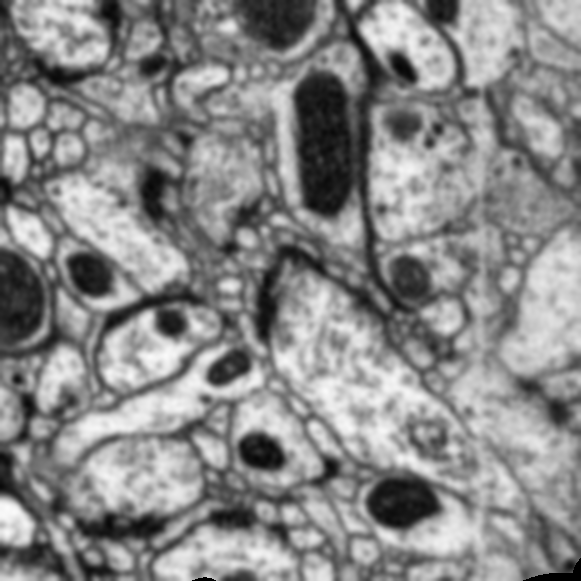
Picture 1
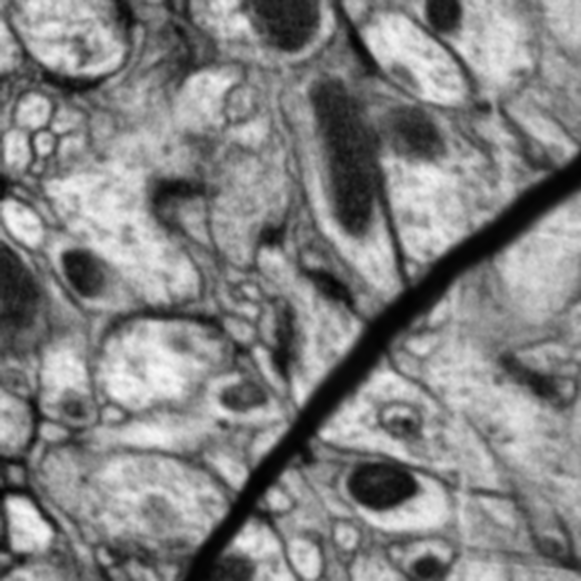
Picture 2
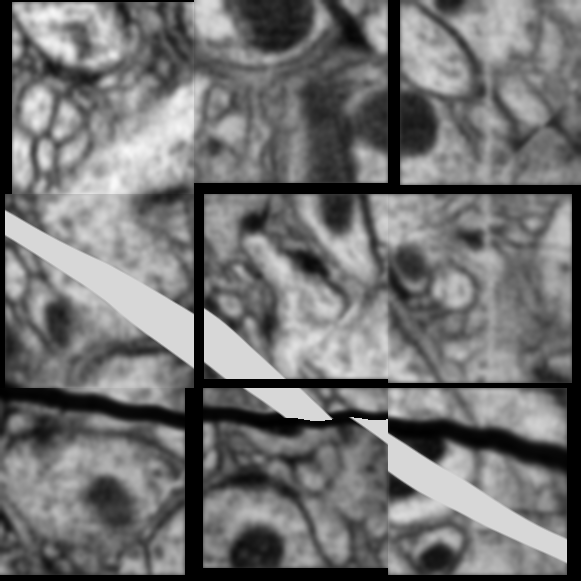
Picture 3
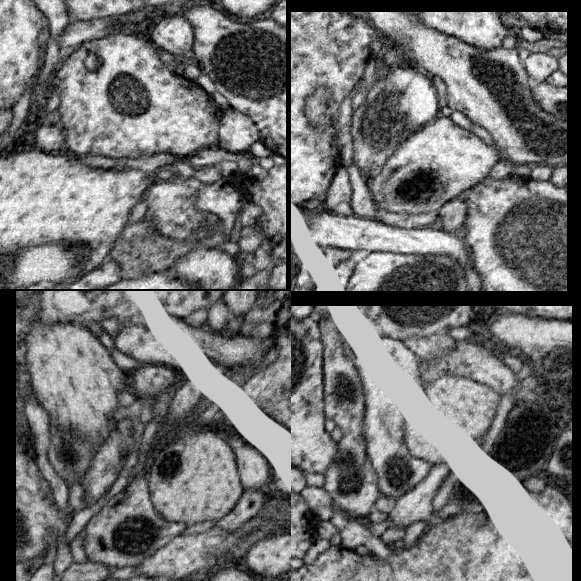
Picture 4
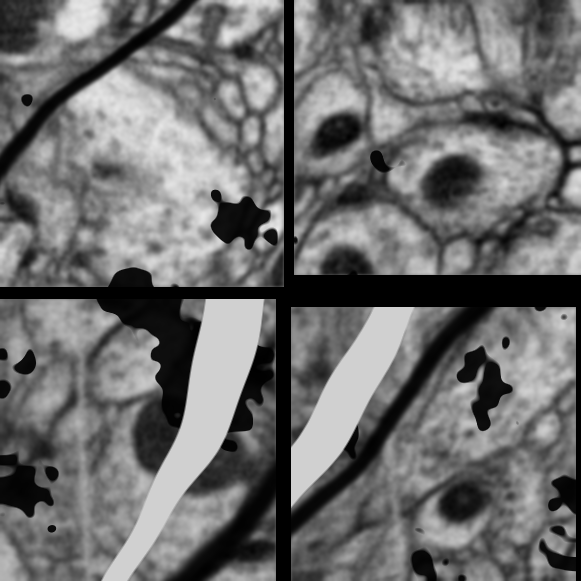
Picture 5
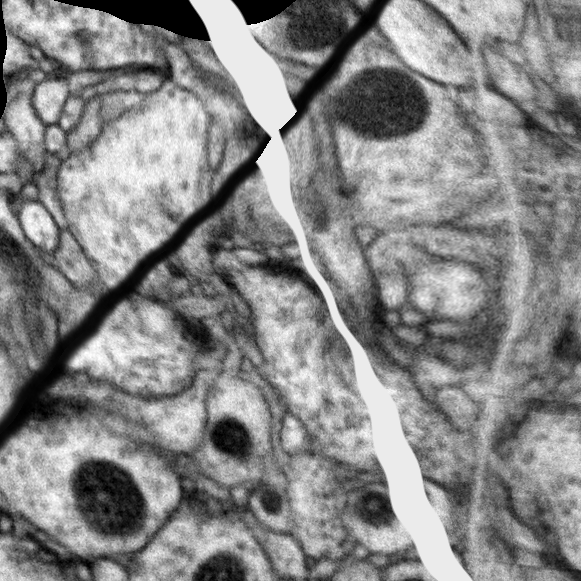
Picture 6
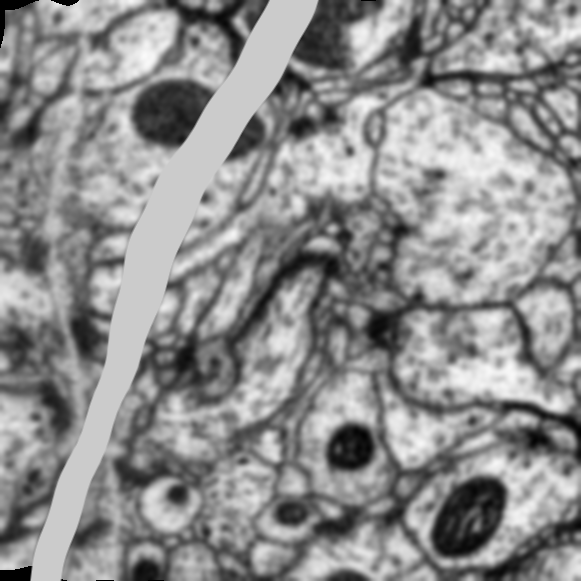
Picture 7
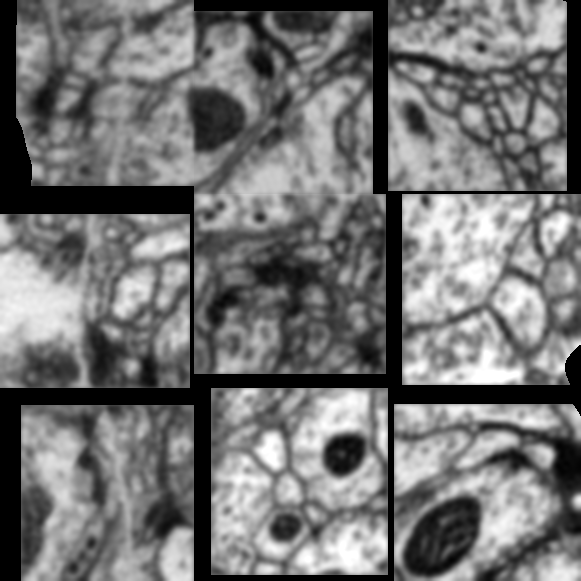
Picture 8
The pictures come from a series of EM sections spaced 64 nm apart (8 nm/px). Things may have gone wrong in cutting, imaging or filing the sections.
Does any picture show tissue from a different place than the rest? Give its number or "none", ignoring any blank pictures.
4

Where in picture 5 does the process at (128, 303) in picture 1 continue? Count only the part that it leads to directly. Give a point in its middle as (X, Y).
(228, 269)

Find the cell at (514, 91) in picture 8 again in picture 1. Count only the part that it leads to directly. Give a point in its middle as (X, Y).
(26, 106)

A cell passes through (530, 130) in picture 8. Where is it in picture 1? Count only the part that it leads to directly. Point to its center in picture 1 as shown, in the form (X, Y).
(17, 159)

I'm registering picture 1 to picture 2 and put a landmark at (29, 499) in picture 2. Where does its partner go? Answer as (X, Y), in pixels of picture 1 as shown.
(13, 491)

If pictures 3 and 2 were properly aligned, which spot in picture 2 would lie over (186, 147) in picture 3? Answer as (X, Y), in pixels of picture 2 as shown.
(198, 139)

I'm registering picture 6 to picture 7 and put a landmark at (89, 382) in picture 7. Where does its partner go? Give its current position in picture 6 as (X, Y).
(477, 394)

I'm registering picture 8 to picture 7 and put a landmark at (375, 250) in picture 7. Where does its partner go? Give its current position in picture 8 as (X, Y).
(367, 260)

